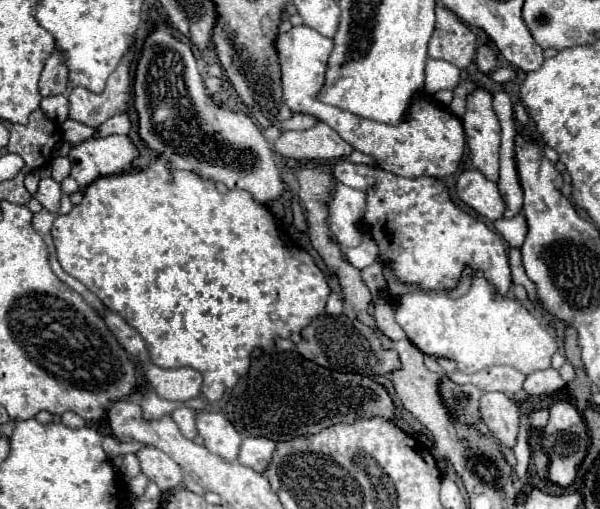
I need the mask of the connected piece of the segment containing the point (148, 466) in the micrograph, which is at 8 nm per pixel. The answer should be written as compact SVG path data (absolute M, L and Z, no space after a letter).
M144 447L136 455L140 459L142 473L150 481L154 481L164 493L170 493L172 489L182 485L182 469L164 451L156 447Z

